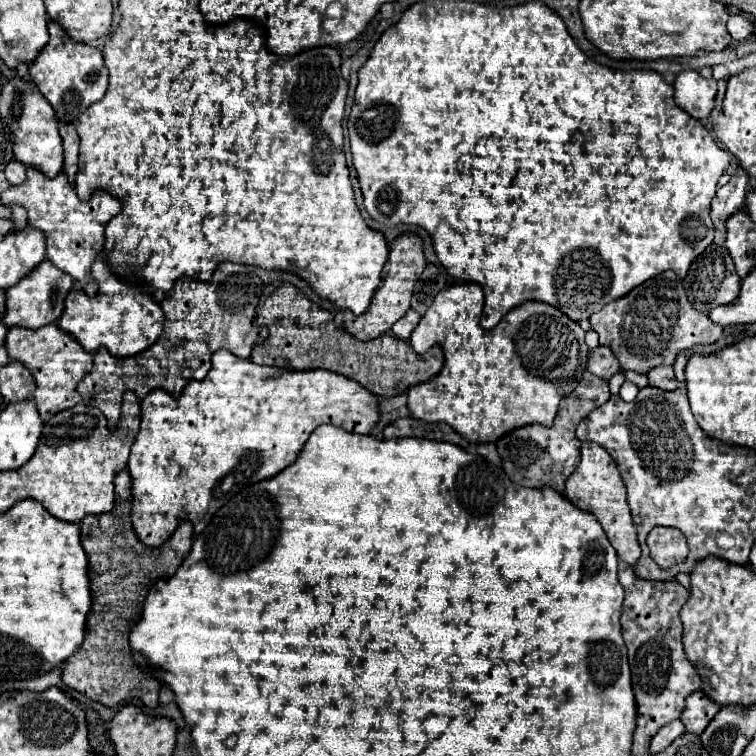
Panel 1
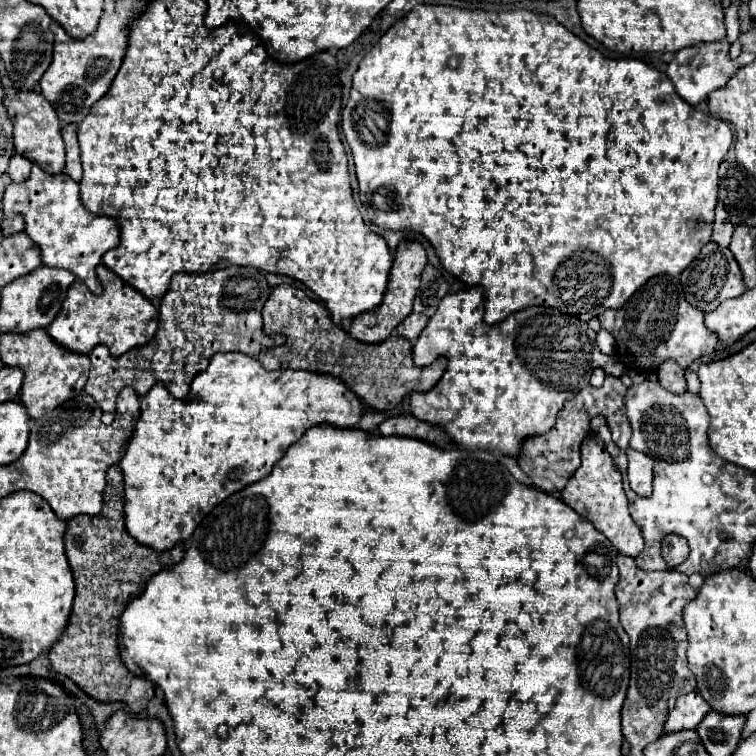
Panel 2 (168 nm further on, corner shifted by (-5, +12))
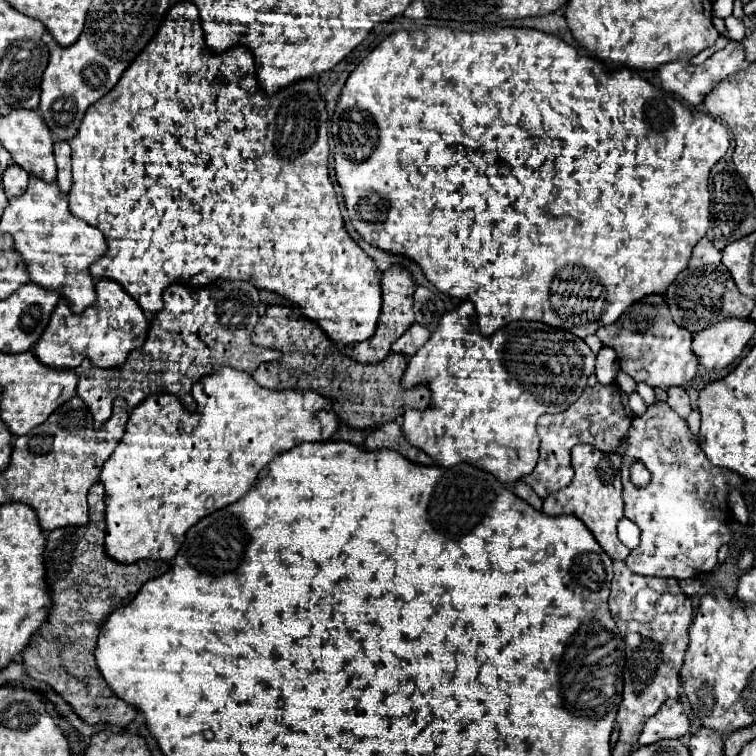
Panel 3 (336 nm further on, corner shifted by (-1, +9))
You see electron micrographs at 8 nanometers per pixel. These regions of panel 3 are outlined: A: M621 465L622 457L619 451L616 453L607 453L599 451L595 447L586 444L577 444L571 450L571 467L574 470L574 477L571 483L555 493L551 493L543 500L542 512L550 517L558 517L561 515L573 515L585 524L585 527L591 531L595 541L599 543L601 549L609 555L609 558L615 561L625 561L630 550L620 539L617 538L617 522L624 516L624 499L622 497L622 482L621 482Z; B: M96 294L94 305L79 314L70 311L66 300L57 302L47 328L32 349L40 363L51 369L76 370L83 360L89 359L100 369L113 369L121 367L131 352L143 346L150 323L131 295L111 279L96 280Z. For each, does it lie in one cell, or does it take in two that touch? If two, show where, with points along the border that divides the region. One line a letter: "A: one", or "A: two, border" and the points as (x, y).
A: one
B: one

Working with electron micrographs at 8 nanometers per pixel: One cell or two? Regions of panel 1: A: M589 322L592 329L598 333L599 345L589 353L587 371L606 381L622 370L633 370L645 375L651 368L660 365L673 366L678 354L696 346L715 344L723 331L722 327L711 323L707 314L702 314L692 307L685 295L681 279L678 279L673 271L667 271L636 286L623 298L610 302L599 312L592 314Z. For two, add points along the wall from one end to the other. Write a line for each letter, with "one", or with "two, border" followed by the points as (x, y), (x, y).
A: two, border (599, 345), (605, 345), (612, 352), (621, 370)

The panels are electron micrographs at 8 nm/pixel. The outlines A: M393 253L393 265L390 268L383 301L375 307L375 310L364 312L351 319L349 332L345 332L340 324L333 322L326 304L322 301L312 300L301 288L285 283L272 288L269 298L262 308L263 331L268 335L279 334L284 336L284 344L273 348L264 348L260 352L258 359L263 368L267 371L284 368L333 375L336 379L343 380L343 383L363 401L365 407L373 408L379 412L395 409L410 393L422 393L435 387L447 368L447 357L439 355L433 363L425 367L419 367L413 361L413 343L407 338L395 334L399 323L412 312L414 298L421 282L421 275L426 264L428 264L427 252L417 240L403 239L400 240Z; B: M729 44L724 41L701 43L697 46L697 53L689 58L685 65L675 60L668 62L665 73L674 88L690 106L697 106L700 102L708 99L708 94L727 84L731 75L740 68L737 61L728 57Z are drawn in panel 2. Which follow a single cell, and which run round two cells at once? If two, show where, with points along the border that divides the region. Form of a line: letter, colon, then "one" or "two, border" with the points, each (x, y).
A: two, border (349, 331), (355, 338), (368, 343), (377, 343), (394, 334)
B: one

